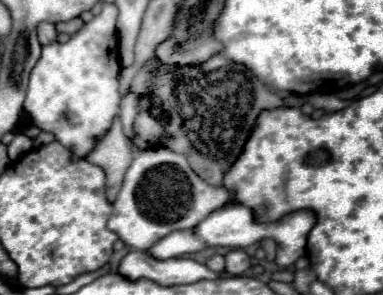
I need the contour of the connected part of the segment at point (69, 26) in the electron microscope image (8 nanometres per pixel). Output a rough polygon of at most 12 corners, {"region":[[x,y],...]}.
{"region":[[80,17],[56,23],[60,33],[76,33],[82,27]]}

